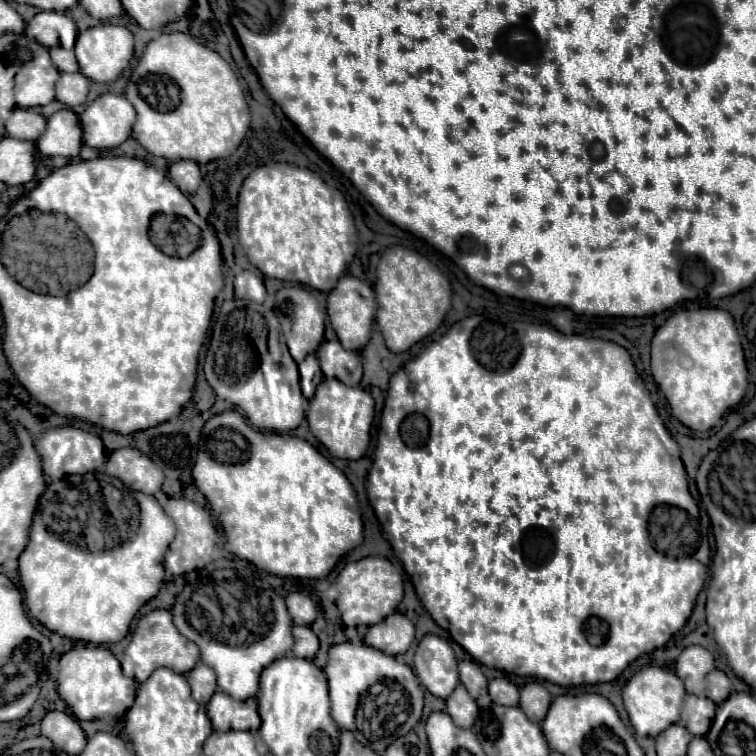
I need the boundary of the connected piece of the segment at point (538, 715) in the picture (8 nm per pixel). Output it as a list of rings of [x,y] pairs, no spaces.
[[[526,683],[520,691],[520,709],[530,717],[534,723],[542,723],[548,707],[550,707],[550,693],[540,683]]]

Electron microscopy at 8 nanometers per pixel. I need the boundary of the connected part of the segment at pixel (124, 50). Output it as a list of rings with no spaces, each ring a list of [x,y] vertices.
[[[96,25],[86,31],[82,31],[76,39],[74,47],[76,59],[80,71],[98,83],[110,83],[120,77],[120,73],[128,67],[132,55],[134,55],[134,39],[132,33],[122,25]]]

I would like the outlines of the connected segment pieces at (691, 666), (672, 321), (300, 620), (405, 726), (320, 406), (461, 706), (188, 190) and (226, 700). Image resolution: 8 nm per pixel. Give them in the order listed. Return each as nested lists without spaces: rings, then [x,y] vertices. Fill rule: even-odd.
[[[700,645],[686,647],[676,661],[676,675],[684,681],[686,691],[702,695],[704,679],[714,669],[714,657],[708,649]]]
[[[716,307],[702,309],[680,309],[672,317],[666,319],[662,327],[654,333],[652,339],[652,375],[662,393],[666,395],[670,409],[678,421],[696,431],[712,429],[720,417],[734,405],[738,405],[748,387],[748,371],[744,361],[744,351],[740,345],[738,331],[734,327],[734,319],[728,311]]]
[[[294,591],[286,595],[286,607],[294,625],[310,625],[316,619],[316,607],[309,595],[302,591]]]
[[[338,643],[330,647],[324,667],[330,685],[332,719],[340,729],[354,733],[356,741],[374,749],[378,755],[386,747],[404,737],[422,717],[424,693],[412,669],[366,643]]]
[[[324,379],[316,385],[316,388],[317,386],[316,395],[310,399],[310,409],[306,413],[312,435],[334,457],[338,457],[338,459],[360,459],[366,453],[368,443],[370,443],[370,425],[372,425],[372,419],[374,419],[374,399],[362,387],[348,387],[348,385],[342,385],[342,381],[338,381],[338,379]]]
[[[458,685],[458,689],[454,689],[454,693],[446,699],[446,713],[450,713],[452,721],[458,727],[470,729],[474,725],[478,717],[478,705],[470,693],[466,693],[464,685]]]
[[[174,161],[174,163],[170,163],[168,175],[184,195],[192,195],[202,181],[200,169],[194,161]]]
[[[216,691],[208,703],[208,717],[212,721],[212,727],[216,731],[230,731],[232,729],[232,715],[234,715],[236,707],[238,705],[230,695]]]

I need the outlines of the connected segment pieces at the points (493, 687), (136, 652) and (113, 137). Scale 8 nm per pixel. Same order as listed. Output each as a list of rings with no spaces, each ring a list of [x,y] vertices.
[[[506,677],[492,679],[488,683],[488,693],[496,705],[518,705],[518,687]]]
[[[154,609],[138,619],[132,641],[124,649],[124,657],[120,663],[122,663],[122,671],[126,677],[132,677],[136,681],[146,681],[150,673],[158,667],[168,667],[176,673],[186,673],[198,661],[200,661],[198,645],[178,633],[178,629],[172,623],[172,613],[166,609]]]
[[[104,93],[94,99],[80,115],[84,143],[94,149],[112,149],[122,145],[136,121],[136,111],[124,95]]]

